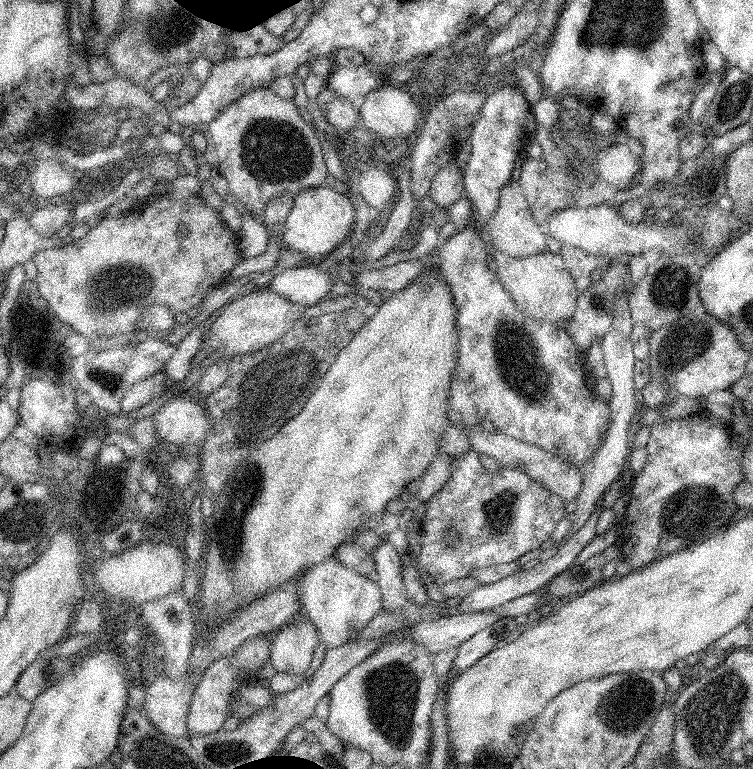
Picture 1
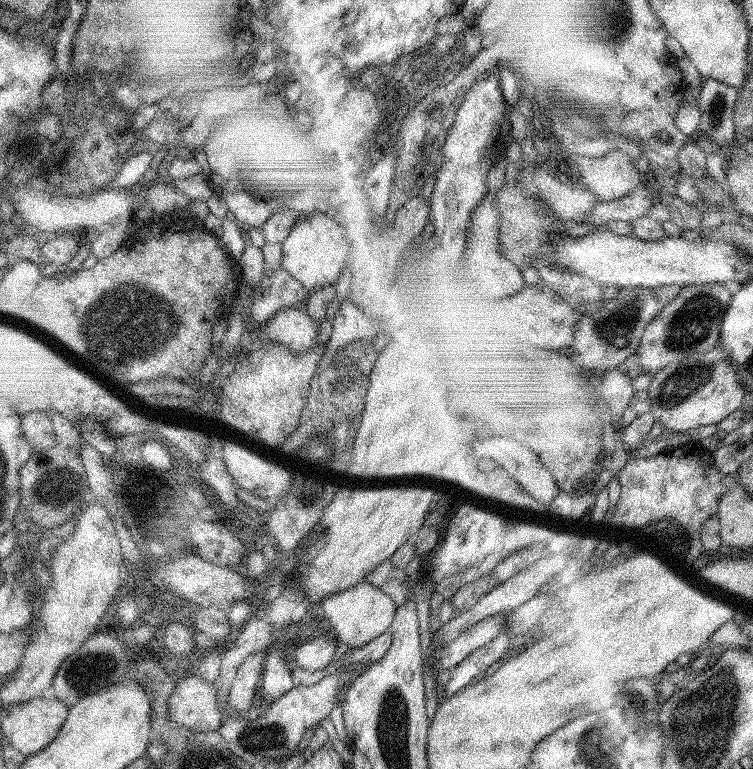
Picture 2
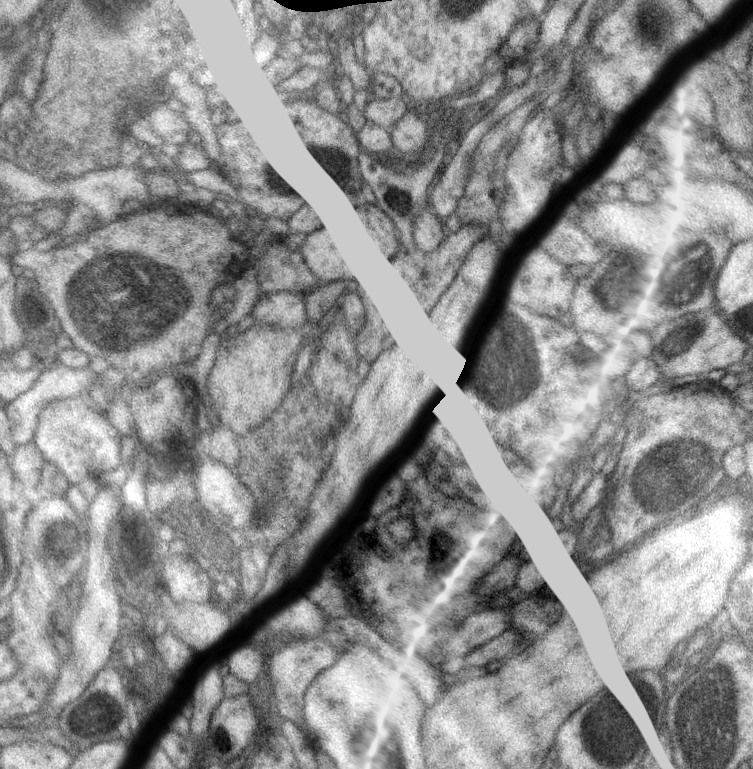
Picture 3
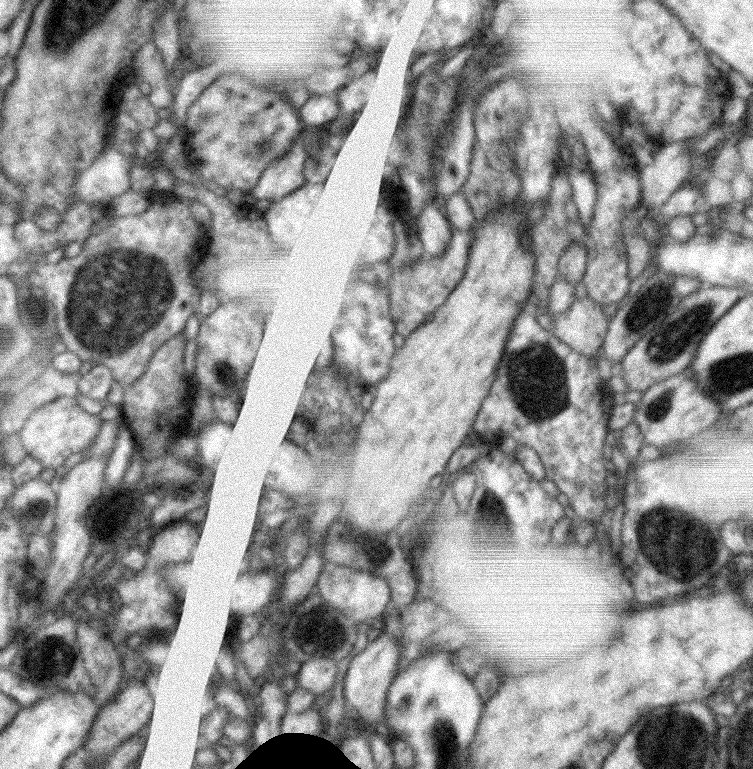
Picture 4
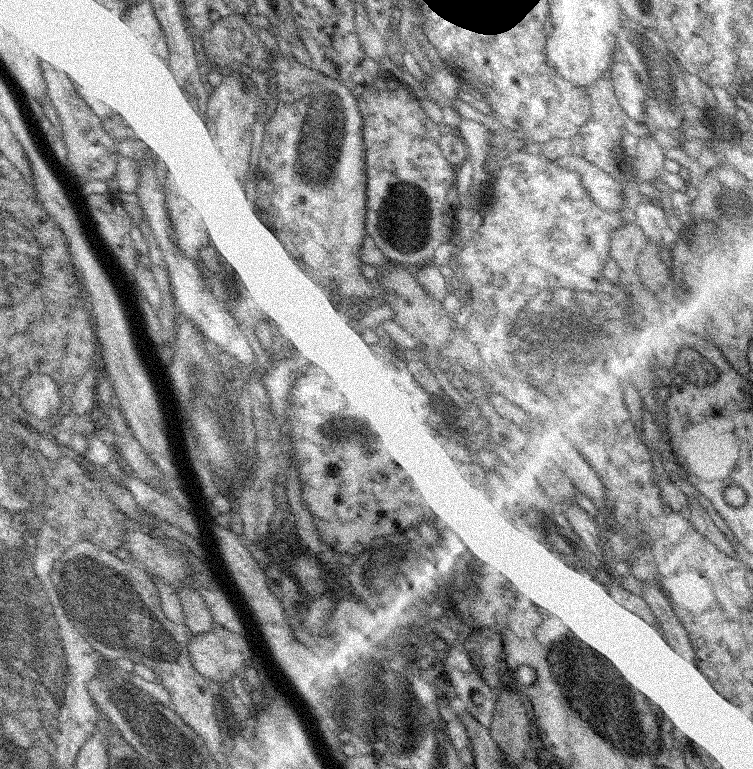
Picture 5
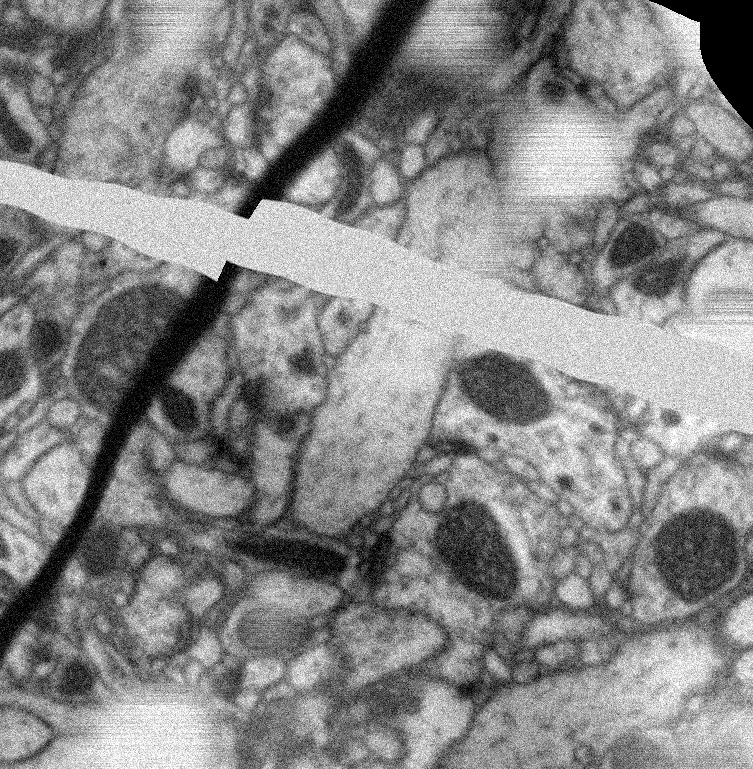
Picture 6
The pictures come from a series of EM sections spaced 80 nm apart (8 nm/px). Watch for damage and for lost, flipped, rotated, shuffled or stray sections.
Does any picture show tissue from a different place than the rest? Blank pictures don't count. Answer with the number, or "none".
5

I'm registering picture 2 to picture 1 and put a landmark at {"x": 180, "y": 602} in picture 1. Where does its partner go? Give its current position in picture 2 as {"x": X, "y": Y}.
{"x": 224, "y": 612}

